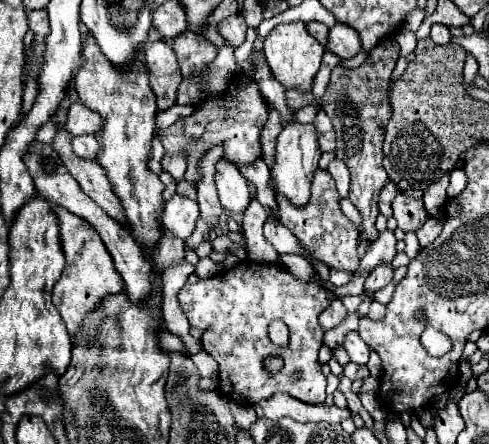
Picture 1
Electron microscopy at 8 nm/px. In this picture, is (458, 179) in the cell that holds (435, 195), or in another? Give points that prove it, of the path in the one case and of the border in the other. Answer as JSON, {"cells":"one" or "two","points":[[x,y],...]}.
{"cells":"two","points":[[448,199],[446,191],[450,184],[451,171]]}

